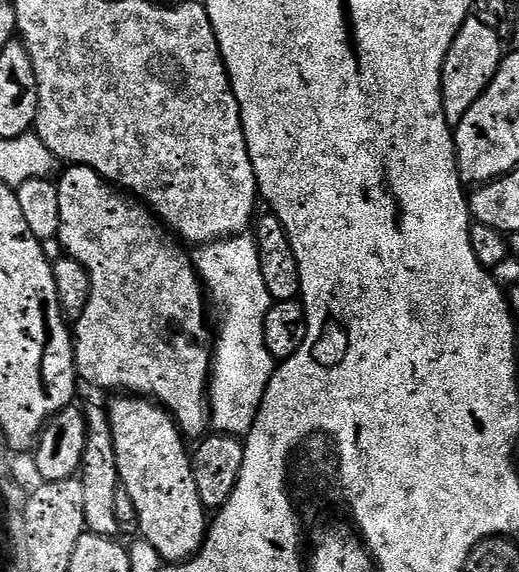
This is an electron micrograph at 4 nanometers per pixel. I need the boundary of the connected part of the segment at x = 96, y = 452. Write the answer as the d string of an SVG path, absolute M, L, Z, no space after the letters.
M85 408L87 422L87 446L83 446L83 460L79 479L83 486L83 514L85 527L90 532L100 536L116 537L122 531L122 526L115 518L115 494L122 491L121 476L117 473L115 458L115 442L113 431L109 425L109 413L102 408Z

